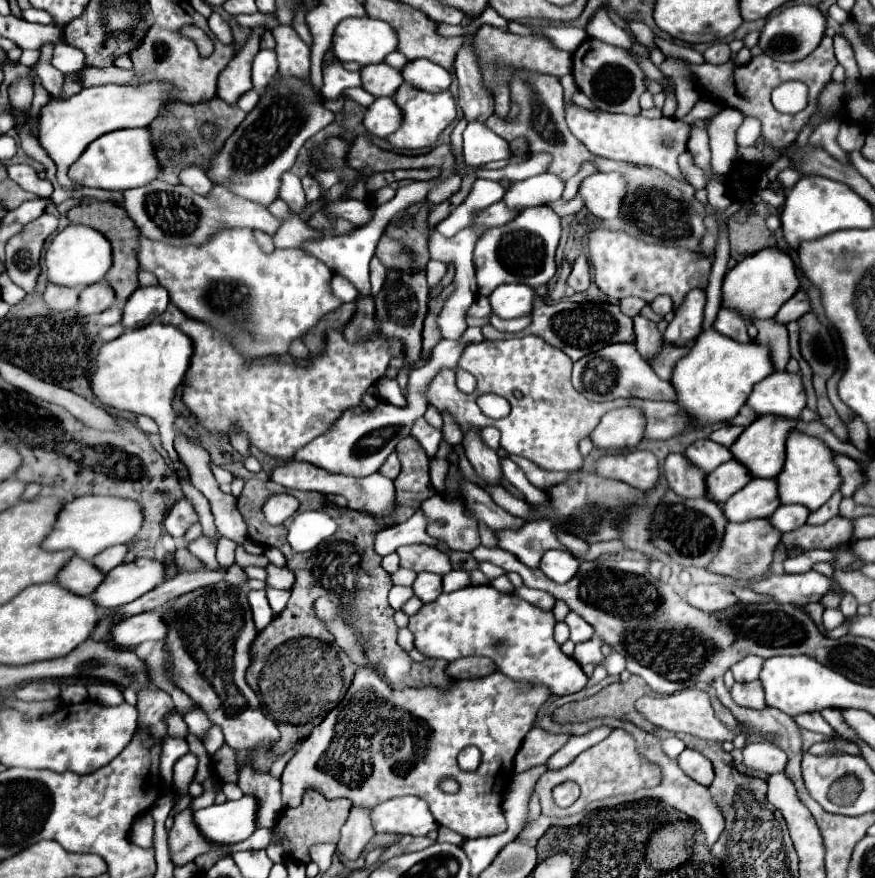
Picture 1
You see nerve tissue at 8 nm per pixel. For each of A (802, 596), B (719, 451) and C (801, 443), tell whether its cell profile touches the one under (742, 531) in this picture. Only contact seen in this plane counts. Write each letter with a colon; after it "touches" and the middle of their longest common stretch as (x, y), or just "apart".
A: touches (759, 579)
B: apart
C: apart

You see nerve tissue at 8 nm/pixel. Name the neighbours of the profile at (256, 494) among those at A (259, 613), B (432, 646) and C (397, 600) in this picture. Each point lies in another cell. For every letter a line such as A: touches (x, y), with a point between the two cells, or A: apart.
A: touches (267, 624)
B: touches (438, 658)
C: touches (388, 601)

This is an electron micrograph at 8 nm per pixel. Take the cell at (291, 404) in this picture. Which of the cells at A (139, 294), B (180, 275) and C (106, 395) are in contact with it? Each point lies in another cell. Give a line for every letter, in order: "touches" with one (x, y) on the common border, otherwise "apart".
A: touches (164, 311)
B: touches (212, 326)
C: touches (191, 343)

